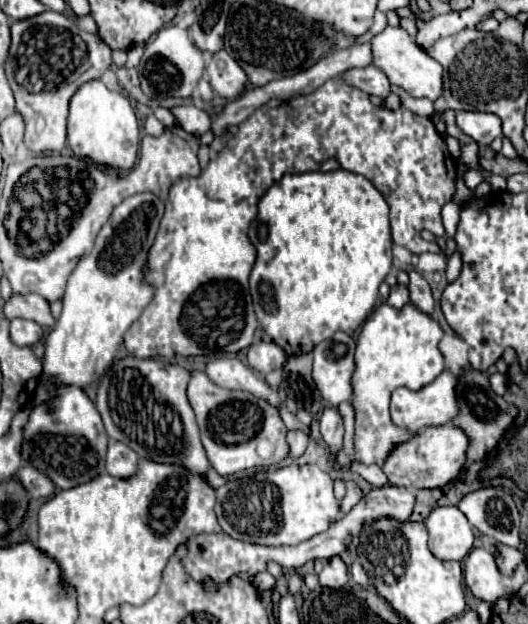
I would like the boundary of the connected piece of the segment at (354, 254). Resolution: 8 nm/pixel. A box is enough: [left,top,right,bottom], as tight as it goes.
[249,169,393,355]

